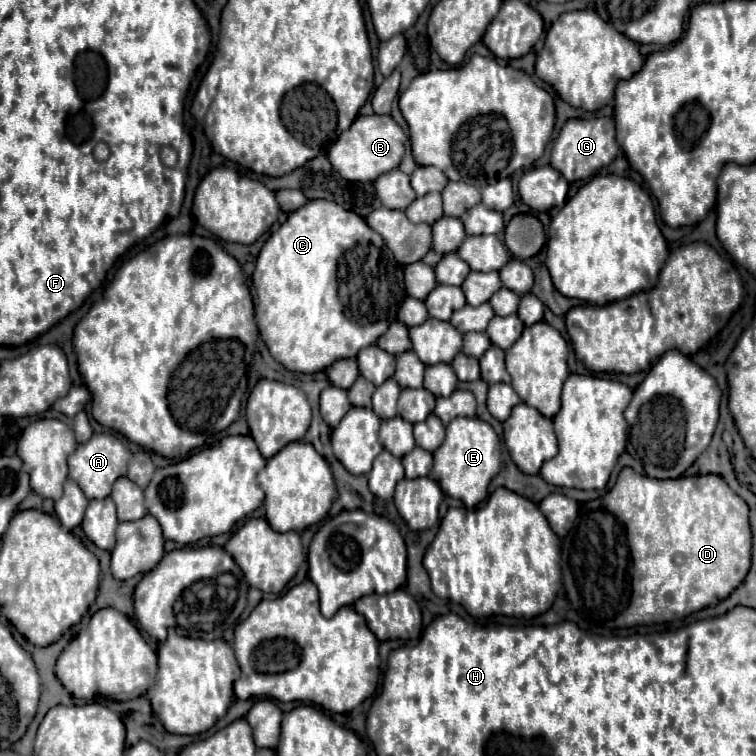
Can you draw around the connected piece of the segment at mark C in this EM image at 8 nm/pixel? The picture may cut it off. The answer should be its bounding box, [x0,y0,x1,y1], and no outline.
[253,200,405,372]

